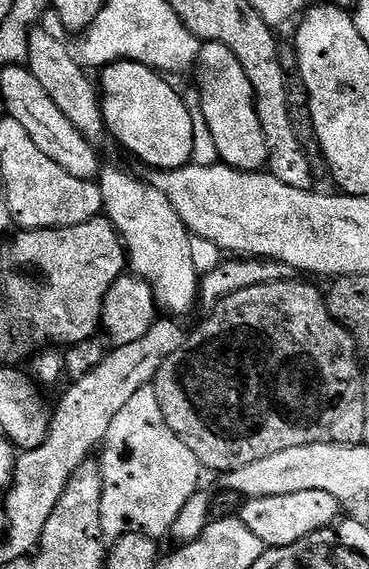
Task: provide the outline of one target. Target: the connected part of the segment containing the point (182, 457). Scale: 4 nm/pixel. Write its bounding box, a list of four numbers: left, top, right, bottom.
[98,385,202,540]

